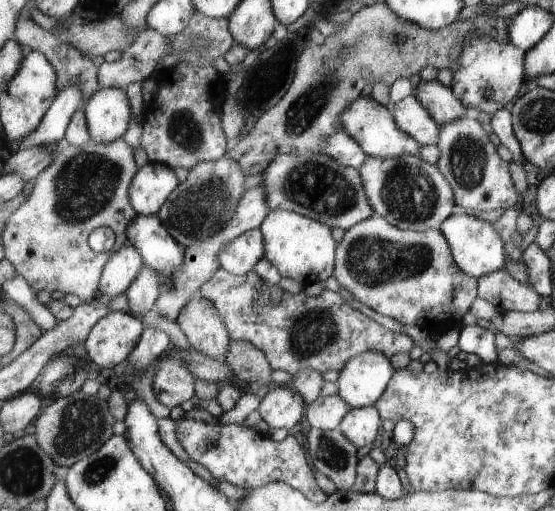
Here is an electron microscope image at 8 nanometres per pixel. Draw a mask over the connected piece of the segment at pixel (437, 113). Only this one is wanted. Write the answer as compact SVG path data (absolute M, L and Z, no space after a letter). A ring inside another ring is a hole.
M437 79L420 80L414 95L421 100L424 108L434 117L434 120L437 120L439 125L473 114L454 94L451 86L443 86Z

